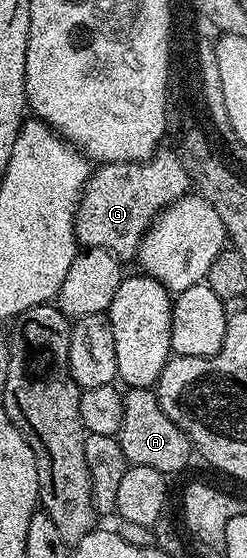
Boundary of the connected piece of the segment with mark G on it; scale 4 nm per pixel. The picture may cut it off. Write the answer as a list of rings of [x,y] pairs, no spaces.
[[[159,149],[148,159],[140,163],[104,163],[91,174],[90,180],[82,191],[82,198],[78,200],[78,210],[74,212],[74,235],[83,248],[99,247],[117,255],[119,260],[133,260],[138,253],[138,246],[150,224],[154,222],[166,207],[181,199],[191,190],[188,176],[184,173],[182,158],[177,150],[165,151]]]

